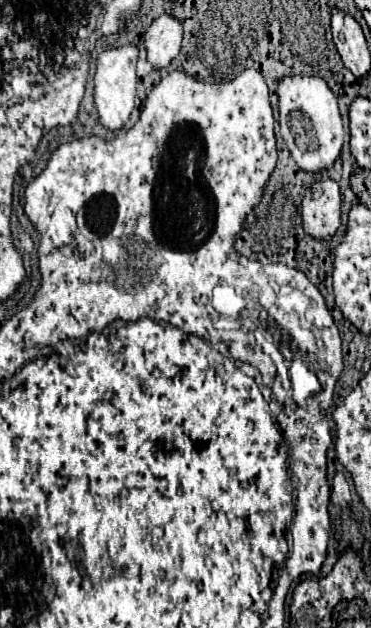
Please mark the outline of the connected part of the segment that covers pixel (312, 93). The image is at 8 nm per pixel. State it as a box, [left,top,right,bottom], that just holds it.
[276,75,344,173]

